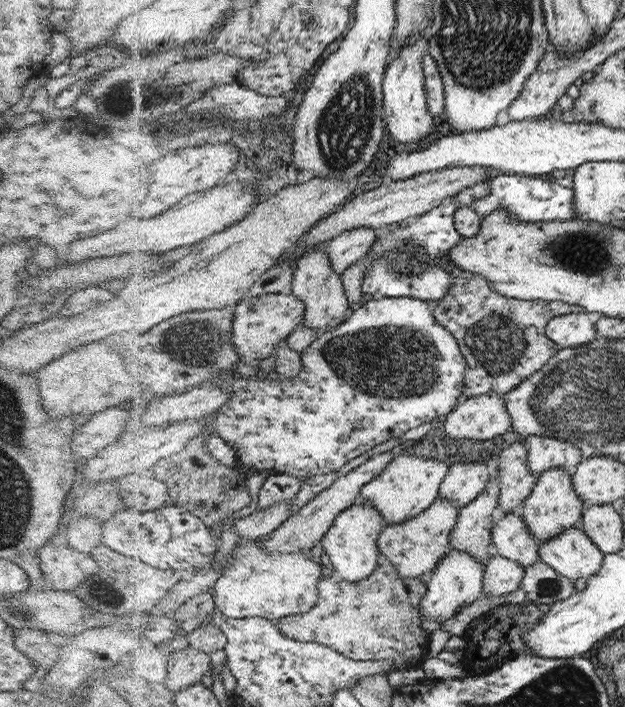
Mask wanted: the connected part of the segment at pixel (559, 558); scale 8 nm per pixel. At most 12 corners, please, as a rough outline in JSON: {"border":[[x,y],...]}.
{"border":[[579,526],[539,545],[540,561],[572,580],[596,575],[603,549]]}

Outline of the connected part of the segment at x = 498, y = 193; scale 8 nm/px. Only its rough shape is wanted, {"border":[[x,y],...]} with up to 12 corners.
{"border":[[495,173],[470,205],[516,222],[575,218],[574,189]]}

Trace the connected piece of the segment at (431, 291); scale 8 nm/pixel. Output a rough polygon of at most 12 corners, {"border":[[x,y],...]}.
{"border":[[453,199],[398,224],[368,255],[369,299],[432,305],[454,272]]}

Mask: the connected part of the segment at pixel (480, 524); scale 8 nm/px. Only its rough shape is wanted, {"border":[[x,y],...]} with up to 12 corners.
{"border":[[492,478],[462,506],[452,549],[482,565],[498,515],[500,481]]}

